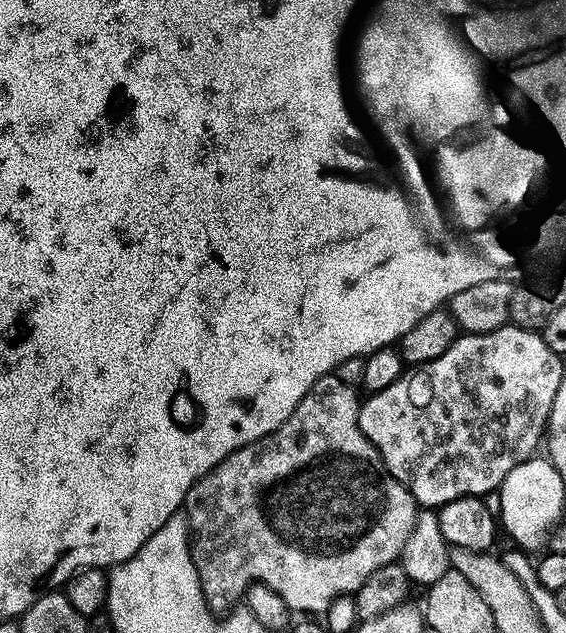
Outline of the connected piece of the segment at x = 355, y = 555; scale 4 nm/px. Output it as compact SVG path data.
M337 373L320 377L312 385L312 389L308 389L308 393L304 393L304 397L298 402L296 409L288 417L288 421L281 423L272 433L236 449L231 455L224 457L224 461L217 463L209 473L194 482L192 489L188 489L184 504L184 518L190 529L190 556L211 611L215 613L229 612L237 604L234 602L237 599L239 602L253 583L263 583L268 585L268 589L272 589L276 593L280 593L280 597L284 597L291 612L314 613L310 611L319 611L319 613L325 613L329 609L330 603L336 601L341 595L353 596L354 592L360 589L360 585L364 585L364 581L368 581L368 577L372 577L372 573L376 573L376 569L389 563L399 562L402 550L406 547L408 537L414 528L414 522L418 519L420 508L408 488L403 483L396 481L396 477L392 477L392 473L384 465L376 445L372 445L372 441L368 441L368 437L360 429L358 393L355 388L340 381Z

